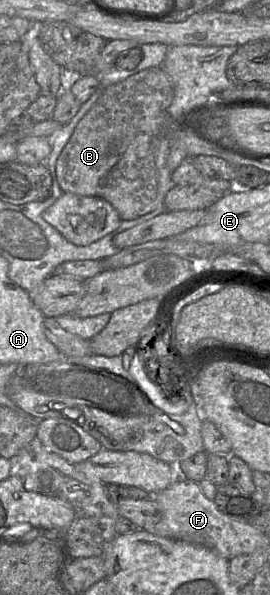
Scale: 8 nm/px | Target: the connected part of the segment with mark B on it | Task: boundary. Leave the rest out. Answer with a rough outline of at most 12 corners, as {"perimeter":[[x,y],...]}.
{"perimeter":[[171,80],[106,87],[57,158],[62,191],[151,212]]}

